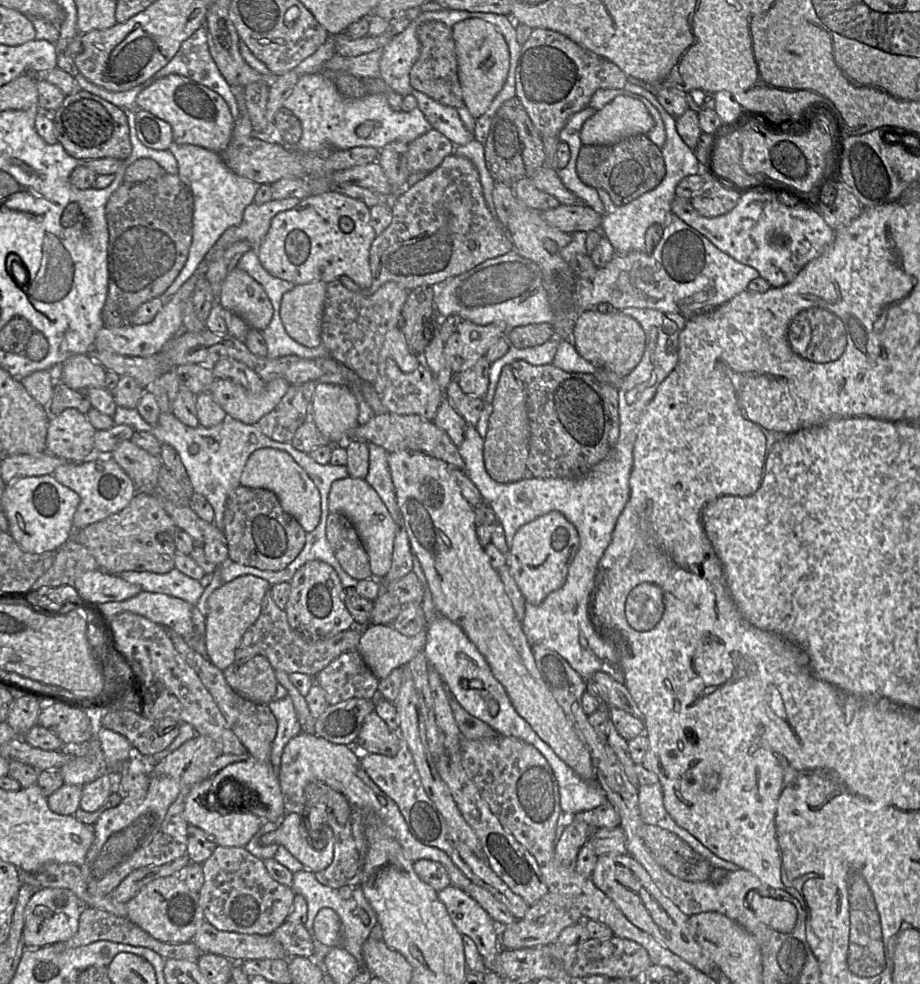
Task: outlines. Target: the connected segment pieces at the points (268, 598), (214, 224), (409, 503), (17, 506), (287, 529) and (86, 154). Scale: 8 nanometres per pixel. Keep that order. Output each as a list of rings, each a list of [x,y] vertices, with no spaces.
[[[270,589],[265,593],[261,612],[256,621],[246,630],[235,650],[235,661],[255,655],[266,657],[275,670],[287,674],[298,672],[315,677],[330,662],[348,651],[355,651],[366,626],[354,624],[351,628],[316,642],[310,642],[295,632],[289,625],[285,610],[274,602]]]
[[[175,142],[168,150],[177,161],[178,177],[192,191],[194,212],[192,243],[188,258],[173,283],[159,296],[164,303],[196,272],[201,261],[221,235],[241,222],[245,208],[254,202],[255,194],[262,185],[233,173],[216,152]]]
[[[412,450],[388,453],[387,463],[396,503],[401,513],[402,527],[407,532],[411,550],[425,574],[436,613],[464,631],[486,659],[495,678],[505,687],[516,711],[556,754],[581,778],[596,780],[597,770],[589,748],[540,678],[532,647],[523,632],[521,621],[515,613],[498,571],[493,569],[479,543],[475,530],[475,508],[461,494],[460,487],[451,474],[450,465],[442,459]]]
[[[52,475],[23,477],[7,484],[2,495],[2,510],[8,521],[8,533],[15,543],[31,554],[58,549],[73,536],[73,516],[80,497],[60,484]]]
[[[239,485],[226,500],[223,523],[229,559],[244,566],[283,570],[305,545],[307,533],[303,527],[283,510],[276,494],[266,489]]]
[[[76,90],[67,95],[57,111],[51,114],[58,143],[77,160],[97,160],[114,158],[120,161],[127,159],[132,151],[127,117],[122,109],[84,90]]]

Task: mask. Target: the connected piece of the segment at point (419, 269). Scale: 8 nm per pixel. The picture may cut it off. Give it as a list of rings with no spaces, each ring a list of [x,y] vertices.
[[[455,151],[421,181],[391,198],[392,222],[370,248],[372,285],[362,288],[348,276],[339,278],[352,292],[369,296],[390,281],[408,291],[419,286],[438,287],[514,248],[507,228],[486,204],[476,167]]]

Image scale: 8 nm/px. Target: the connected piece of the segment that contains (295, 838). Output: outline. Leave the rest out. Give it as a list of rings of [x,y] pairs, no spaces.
[[[292,812],[285,815],[277,830],[262,835],[260,844],[285,847],[304,868],[316,873],[332,863],[335,843],[331,828],[323,826],[319,832],[323,835],[311,840],[311,831],[306,827],[303,817]]]

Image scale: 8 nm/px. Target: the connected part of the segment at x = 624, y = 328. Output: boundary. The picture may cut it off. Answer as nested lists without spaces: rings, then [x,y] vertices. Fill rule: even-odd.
[[[580,311],[573,328],[572,343],[578,353],[596,368],[604,368],[625,376],[640,362],[645,349],[645,333],[641,325],[620,311],[601,313]]]

